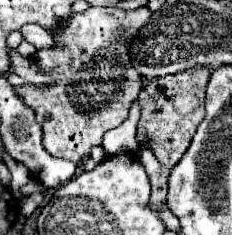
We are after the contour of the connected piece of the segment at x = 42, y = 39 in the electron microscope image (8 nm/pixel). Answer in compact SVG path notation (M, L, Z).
M34 23L24 25L24 27L20 29L20 33L22 33L22 37L24 37L26 41L30 41L36 49L54 45L54 43L52 43L52 35L50 35L44 27L40 27L40 25L34 25Z

